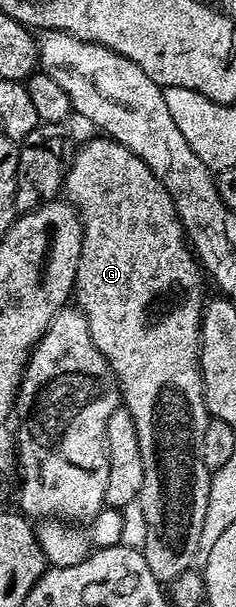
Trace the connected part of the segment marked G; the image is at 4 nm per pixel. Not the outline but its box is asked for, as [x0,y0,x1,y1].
[64,134,204,582]

